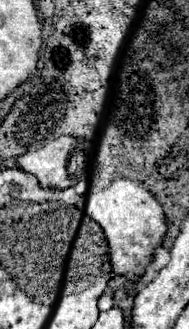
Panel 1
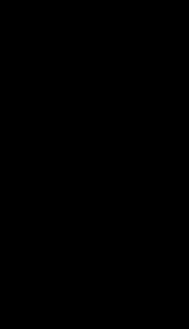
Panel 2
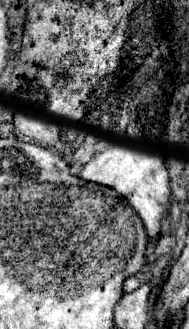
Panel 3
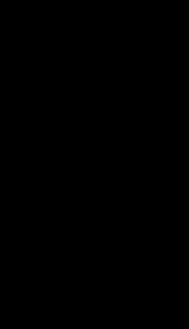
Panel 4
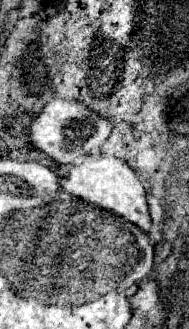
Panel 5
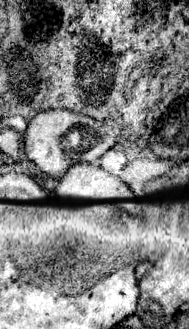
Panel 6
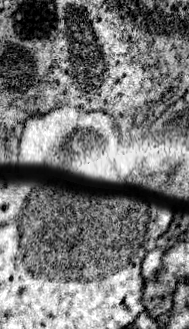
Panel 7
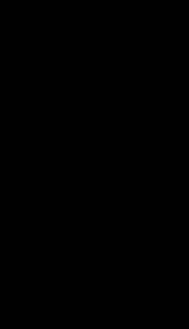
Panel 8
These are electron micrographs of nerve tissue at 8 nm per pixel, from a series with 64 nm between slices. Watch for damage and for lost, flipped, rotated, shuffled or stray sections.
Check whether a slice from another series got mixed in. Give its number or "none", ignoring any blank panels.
none

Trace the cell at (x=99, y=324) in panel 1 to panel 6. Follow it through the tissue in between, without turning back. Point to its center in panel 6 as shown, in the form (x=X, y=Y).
(x=170, y=285)

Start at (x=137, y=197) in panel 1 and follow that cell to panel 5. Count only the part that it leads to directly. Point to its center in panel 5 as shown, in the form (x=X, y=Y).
(x=109, y=183)

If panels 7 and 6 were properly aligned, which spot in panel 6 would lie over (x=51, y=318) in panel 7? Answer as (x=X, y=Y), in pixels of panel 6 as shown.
(x=48, y=324)

